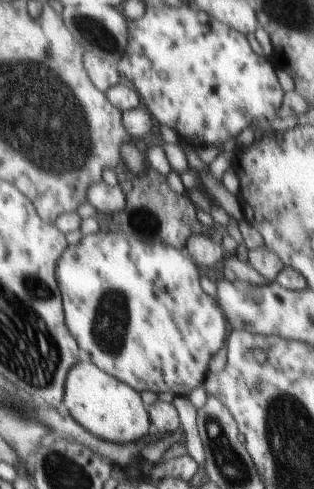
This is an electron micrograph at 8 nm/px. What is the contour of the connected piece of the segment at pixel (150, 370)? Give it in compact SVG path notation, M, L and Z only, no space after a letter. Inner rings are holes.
M121 230L117 232L98 231L94 234L84 235L78 244L66 247L66 250L58 259L56 277L57 282L60 284L64 314L66 314L66 326L68 326L69 333L74 337L77 345L80 346L80 350L82 350L86 359L101 367L103 371L106 371L106 374L120 379L140 394L144 391L150 391L158 395L160 392L168 391L174 396L188 397L194 388L198 388L204 382L210 358L222 348L222 344L226 340L226 316L217 300L212 296L208 296L202 290L196 266L192 264L192 260L188 256L184 256L180 252L180 249L162 242L144 244L144 242L132 238L132 235L124 234Z

